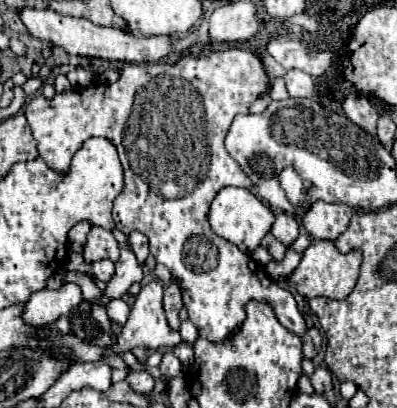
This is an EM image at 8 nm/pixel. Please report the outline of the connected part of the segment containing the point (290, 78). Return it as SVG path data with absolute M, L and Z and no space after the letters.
M288 70L288 74L284 76L286 80L286 88L288 94L292 98L310 98L316 94L316 86L314 86L314 78L302 70Z

